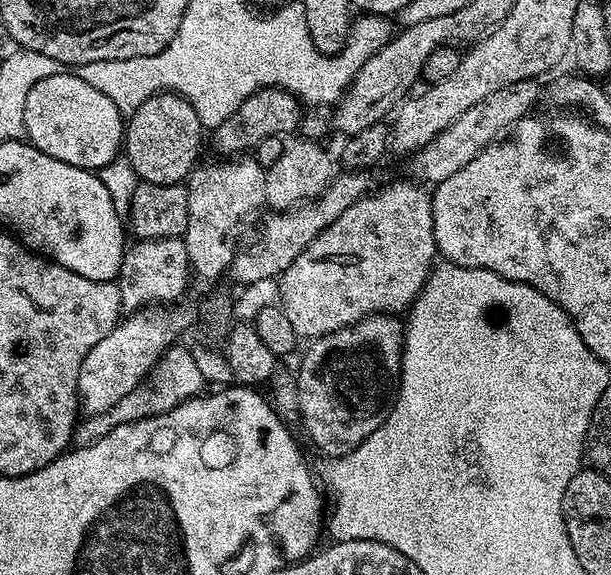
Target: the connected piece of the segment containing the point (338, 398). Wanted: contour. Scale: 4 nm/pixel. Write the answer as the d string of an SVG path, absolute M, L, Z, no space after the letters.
M371 314L362 322L344 326L335 332L325 334L321 338L312 339L312 341L306 345L309 347L306 348L305 355L301 358L301 367L296 367L295 370L297 391L299 392L299 408L297 412L299 415L299 422L305 425L305 430L309 433L310 440L329 457L329 460L347 457L352 450L357 450L359 448L359 444L363 444L363 440L367 440L367 436L371 436L371 432L375 432L375 428L379 428L379 424L383 424L383 420L387 420L389 410L393 406L394 394L401 377L401 343L404 342L404 340L405 331L400 317L392 314Z

